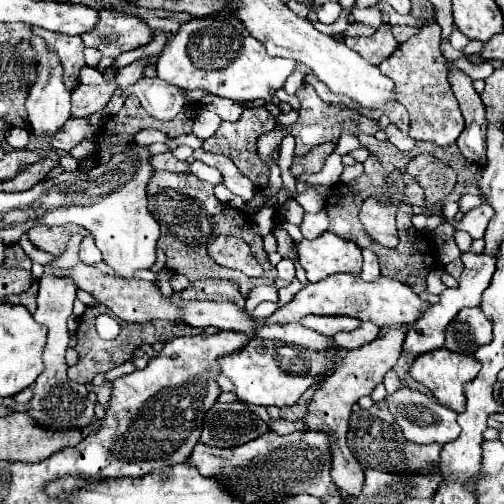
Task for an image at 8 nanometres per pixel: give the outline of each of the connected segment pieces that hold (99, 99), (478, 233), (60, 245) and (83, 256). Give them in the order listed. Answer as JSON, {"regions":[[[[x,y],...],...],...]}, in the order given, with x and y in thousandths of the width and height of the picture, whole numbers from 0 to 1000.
{"regions":[[[[222,131],[222,143],[210,147],[210,155],[198,171],[163,171],[159,167],[151,179],[143,179],[143,230],[175,234],[175,230],[206,218],[206,210],[222,194],[226,179],[230,179],[230,135]]],[[[964,401],[940,417],[933,417],[929,425],[921,425],[921,433],[913,440],[897,440],[897,448],[905,456],[921,456],[929,460],[937,472],[956,472],[968,448],[968,437],[976,433],[976,409],[968,409]]],[[[147,444],[111,448],[111,452],[103,452],[103,448],[67,448],[67,452],[56,456],[52,464],[56,464],[60,480],[63,480],[71,492],[91,496],[91,500],[115,508],[115,504],[123,504],[123,500],[131,496],[135,472],[139,472],[147,460],[163,464],[163,472],[175,468],[175,460],[171,460],[167,452],[155,452],[155,448],[147,448]]],[[[175,468],[175,472],[159,484],[159,516],[163,516],[167,524],[194,524],[194,520],[202,520],[202,504],[198,504],[198,496],[187,488],[183,468]]]]}

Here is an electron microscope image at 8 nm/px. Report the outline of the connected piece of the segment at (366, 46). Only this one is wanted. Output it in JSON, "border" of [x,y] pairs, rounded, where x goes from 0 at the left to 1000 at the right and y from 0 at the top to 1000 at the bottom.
{"border":[[[754,52],[738,75],[687,75],[683,87],[690,95],[706,99],[718,115],[754,125],[770,115],[790,91],[790,83],[782,79],[782,71],[774,63],[774,52]]]}

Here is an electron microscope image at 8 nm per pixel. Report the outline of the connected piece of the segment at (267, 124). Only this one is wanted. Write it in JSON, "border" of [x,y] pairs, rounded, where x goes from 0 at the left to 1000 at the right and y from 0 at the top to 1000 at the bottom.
{"border":[[[524,210],[492,214],[492,218],[484,218],[484,226],[480,226],[480,234],[472,242],[440,242],[440,250],[433,254],[433,262],[421,274],[405,278],[405,290],[401,294],[409,302],[444,306],[444,310],[460,313],[464,325],[472,329],[472,337],[480,337],[480,345],[492,349],[504,361],[508,373],[516,373],[516,369],[524,369],[532,361],[536,329],[532,329],[528,317],[520,317],[512,310],[508,286],[512,286],[512,274],[524,270],[524,266],[532,266],[532,262],[540,262],[544,250],[548,250],[548,238],[544,238],[544,230]]]}

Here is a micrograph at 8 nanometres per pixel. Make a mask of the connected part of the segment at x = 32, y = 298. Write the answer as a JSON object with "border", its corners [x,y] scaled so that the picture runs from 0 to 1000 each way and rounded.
{"border":[[[63,563],[60,575],[52,575],[48,583],[32,583],[24,591],[16,591],[16,599],[44,599],[44,607],[56,611],[56,619],[71,615],[71,583],[75,583],[75,563]]]}

